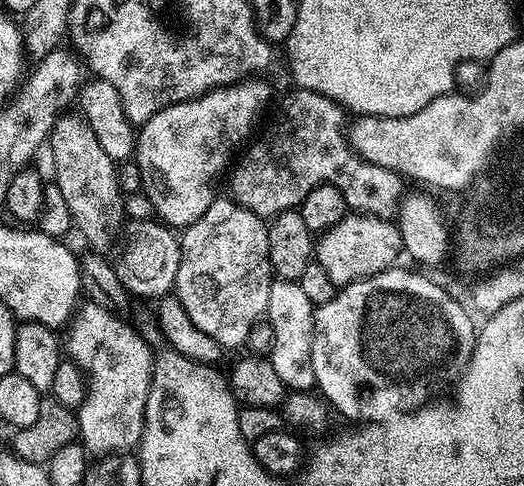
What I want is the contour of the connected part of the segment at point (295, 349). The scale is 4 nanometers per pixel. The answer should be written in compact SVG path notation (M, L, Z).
M273 280L266 322L272 328L272 353L270 360L279 379L292 391L312 391L316 389L314 367L312 366L312 332L316 310L310 298L295 281Z

